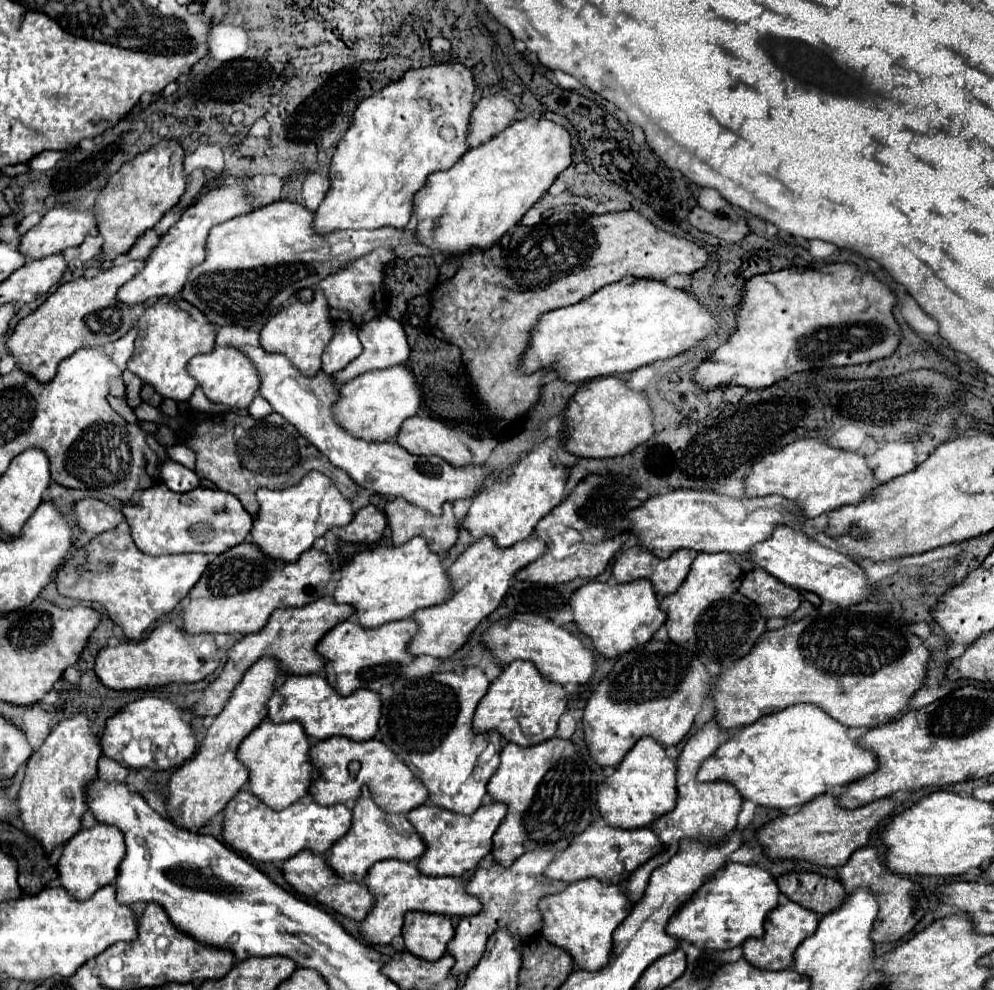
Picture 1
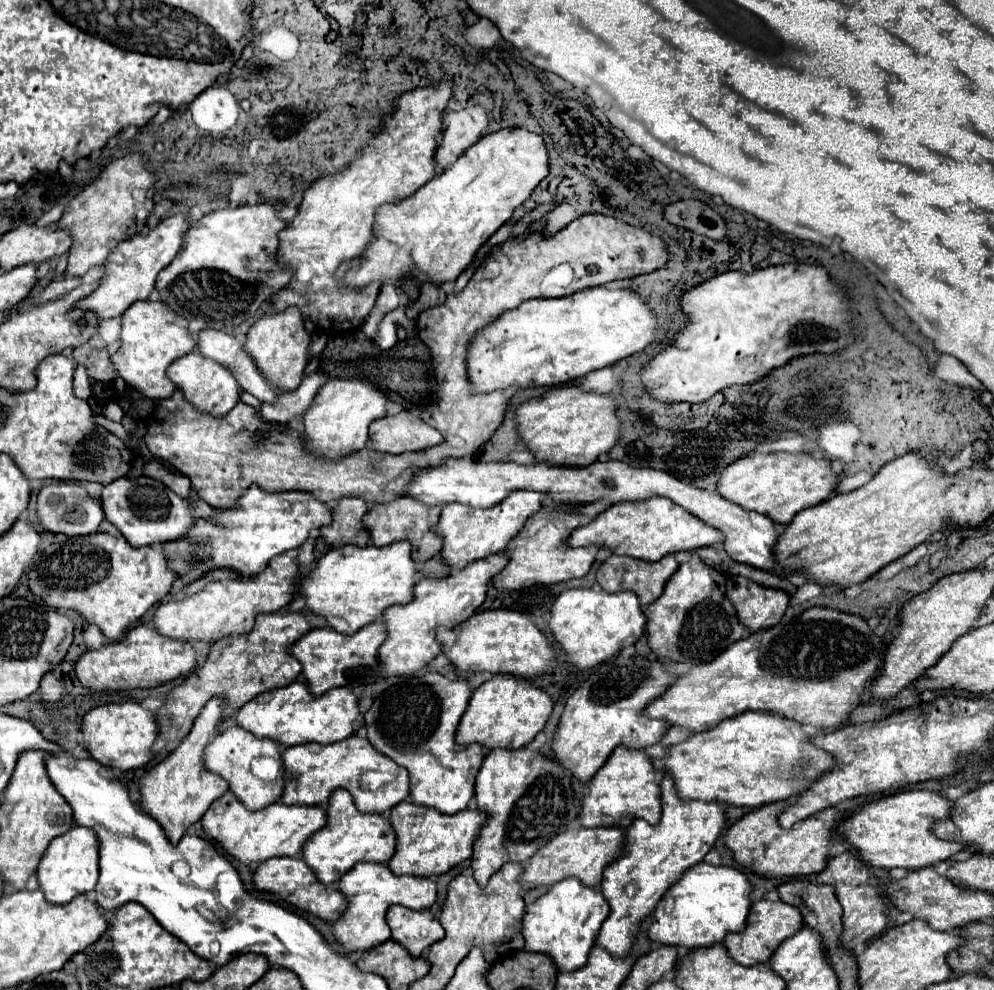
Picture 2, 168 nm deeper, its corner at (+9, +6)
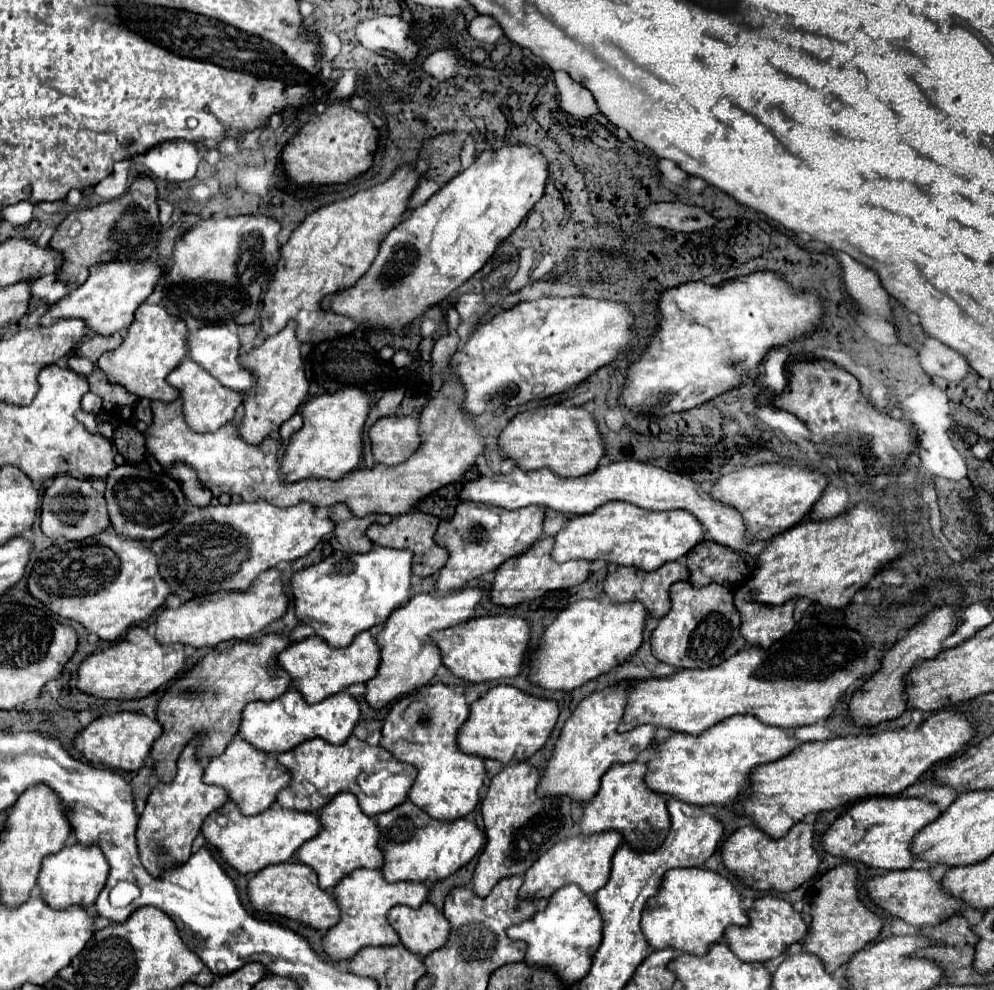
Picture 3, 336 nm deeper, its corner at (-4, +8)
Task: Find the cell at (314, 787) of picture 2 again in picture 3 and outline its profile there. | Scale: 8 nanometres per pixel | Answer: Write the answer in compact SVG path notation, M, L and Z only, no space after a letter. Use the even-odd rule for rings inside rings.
M349 736L349 740L341 746L333 746L321 738L313 738L289 752L279 754L277 760L285 768L289 768L293 776L291 786L279 792L277 802L283 808L307 810L307 812L319 812L333 800L335 794L351 790L357 796L359 806L367 816L379 816L403 804L417 778L415 766L399 762L385 748L371 746L355 736Z

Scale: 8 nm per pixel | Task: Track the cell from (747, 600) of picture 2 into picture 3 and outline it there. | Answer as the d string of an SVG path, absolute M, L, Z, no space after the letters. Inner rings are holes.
M747 586L735 592L735 608L741 614L741 630L747 642L759 646L771 646L771 642L783 638L795 626L793 608L795 600L787 600L781 606L769 606L755 600L747 600Z

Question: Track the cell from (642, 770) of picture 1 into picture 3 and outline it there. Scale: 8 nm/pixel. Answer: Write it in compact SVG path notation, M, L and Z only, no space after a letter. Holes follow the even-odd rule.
M641 762L611 766L601 780L599 792L585 804L583 818L579 822L581 834L619 830L625 842L629 842L633 848L639 848L639 850L657 848L667 836L671 822L669 822L665 796L651 790L645 784L645 772L647 772L647 764L641 764Z

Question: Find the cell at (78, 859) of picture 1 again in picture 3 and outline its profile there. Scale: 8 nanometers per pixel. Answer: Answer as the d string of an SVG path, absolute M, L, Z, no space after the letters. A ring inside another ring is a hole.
M71 844L71 846L63 846L57 854L51 854L43 860L43 868L39 874L39 888L41 888L41 896L47 900L47 904L51 904L53 908L69 908L71 904L79 904L79 906L91 906L99 892L103 890L105 882L109 876L109 862L105 858L105 854L101 852L101 848L97 844Z

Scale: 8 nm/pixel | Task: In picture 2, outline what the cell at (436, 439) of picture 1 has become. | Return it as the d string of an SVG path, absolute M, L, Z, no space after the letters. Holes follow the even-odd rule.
M404 410L394 416L384 416L382 420L374 420L374 424L370 424L370 442L378 452L404 454L438 446L442 436L438 430Z

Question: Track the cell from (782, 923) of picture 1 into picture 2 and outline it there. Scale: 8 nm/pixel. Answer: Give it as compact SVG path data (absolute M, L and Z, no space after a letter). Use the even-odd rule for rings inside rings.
M758 900L752 904L748 918L746 918L746 928L738 934L728 934L724 940L724 946L728 950L728 954L732 956L734 962L742 964L742 966L754 966L760 962L768 962L772 952L776 950L776 946L794 936L798 930L802 928L802 916L798 912L798 908L784 904L782 900L778 902L770 902L770 900Z

